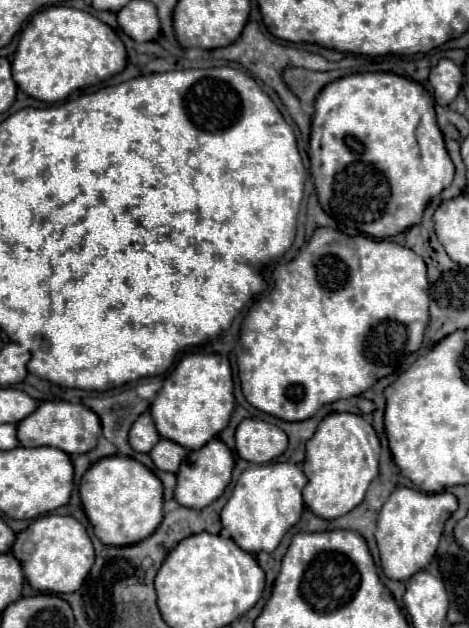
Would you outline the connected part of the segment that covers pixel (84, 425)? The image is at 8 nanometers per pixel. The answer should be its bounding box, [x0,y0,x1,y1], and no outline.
[17,401,101,455]

